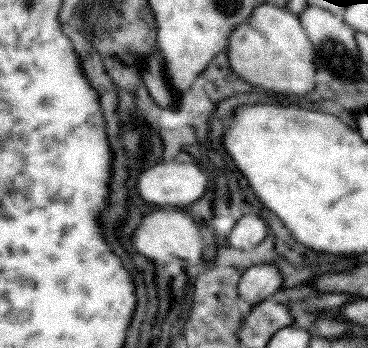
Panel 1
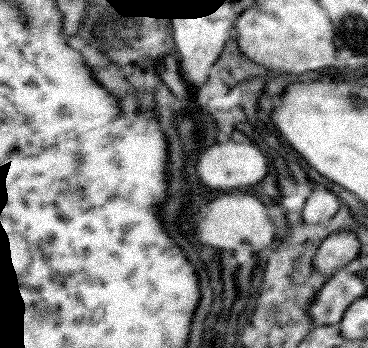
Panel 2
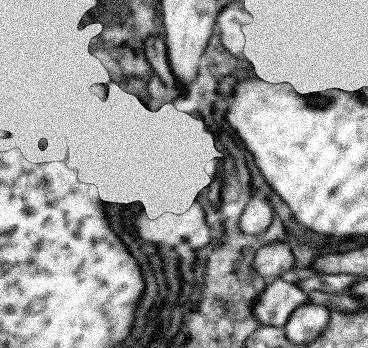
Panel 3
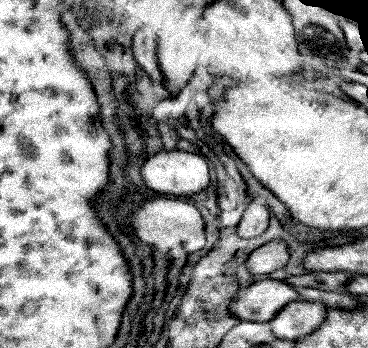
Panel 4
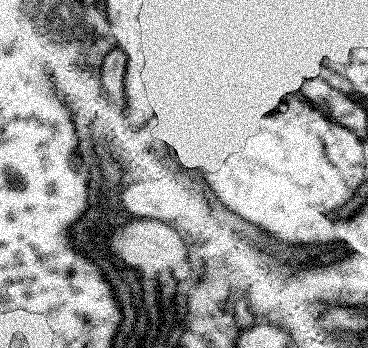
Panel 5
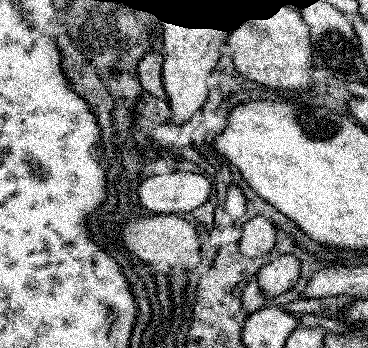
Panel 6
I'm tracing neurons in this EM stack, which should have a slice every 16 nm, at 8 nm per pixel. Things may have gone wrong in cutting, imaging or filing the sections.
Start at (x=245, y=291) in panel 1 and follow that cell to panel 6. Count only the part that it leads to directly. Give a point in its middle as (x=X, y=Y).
(x=279, y=277)

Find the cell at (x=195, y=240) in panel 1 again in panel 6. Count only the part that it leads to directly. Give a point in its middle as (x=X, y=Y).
(x=170, y=239)

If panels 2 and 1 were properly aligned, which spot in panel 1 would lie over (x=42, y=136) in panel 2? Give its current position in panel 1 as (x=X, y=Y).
(x=23, y=126)

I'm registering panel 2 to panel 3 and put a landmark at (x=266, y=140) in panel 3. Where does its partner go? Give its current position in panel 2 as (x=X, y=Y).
(x=312, y=143)

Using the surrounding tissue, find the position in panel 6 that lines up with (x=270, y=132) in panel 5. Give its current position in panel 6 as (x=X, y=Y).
(x=323, y=156)

